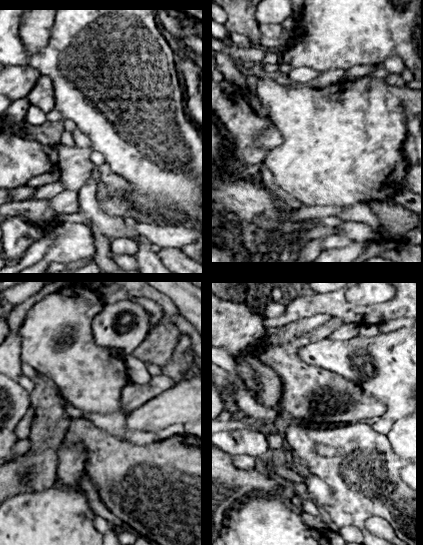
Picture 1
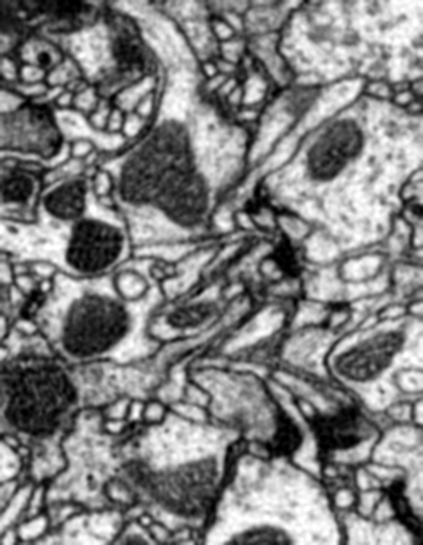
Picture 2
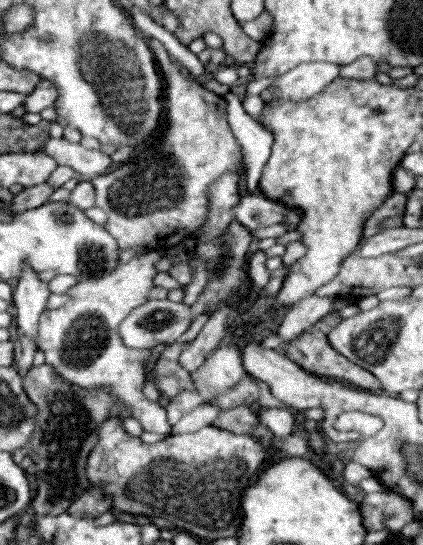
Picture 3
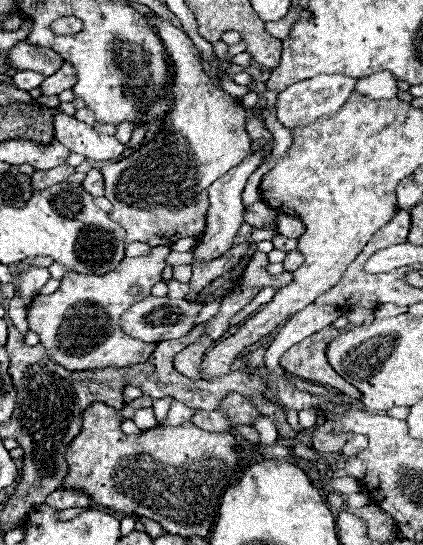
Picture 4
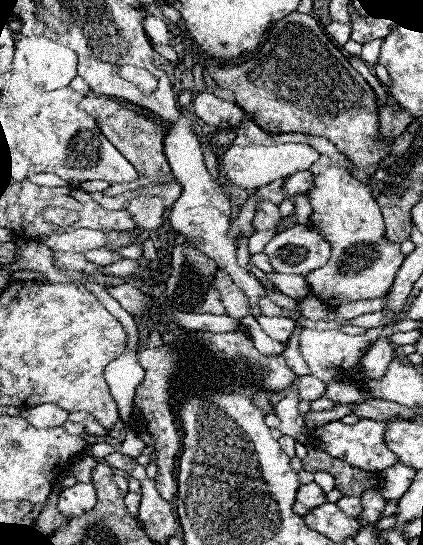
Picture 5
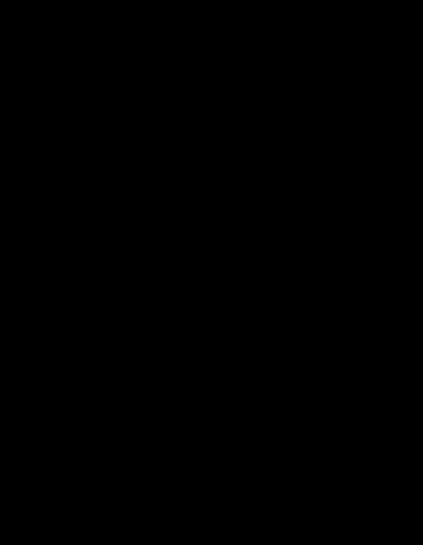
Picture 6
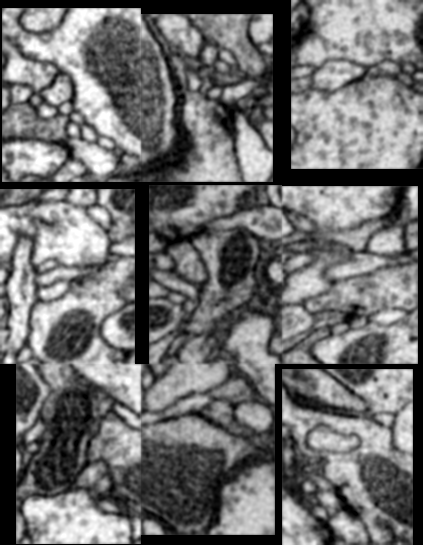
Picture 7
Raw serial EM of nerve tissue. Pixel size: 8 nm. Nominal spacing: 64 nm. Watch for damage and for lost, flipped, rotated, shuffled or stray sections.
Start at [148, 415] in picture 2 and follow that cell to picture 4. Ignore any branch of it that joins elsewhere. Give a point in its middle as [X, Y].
[161, 408]

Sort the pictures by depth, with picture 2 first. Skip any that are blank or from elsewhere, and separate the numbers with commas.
2, 4, 3, 7, 5, 1

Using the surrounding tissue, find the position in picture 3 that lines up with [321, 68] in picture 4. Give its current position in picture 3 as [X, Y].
[302, 59]

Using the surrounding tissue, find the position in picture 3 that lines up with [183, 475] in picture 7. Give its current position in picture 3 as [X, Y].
[210, 487]

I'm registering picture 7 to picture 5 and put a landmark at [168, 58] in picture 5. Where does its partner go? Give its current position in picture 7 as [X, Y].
[304, 470]

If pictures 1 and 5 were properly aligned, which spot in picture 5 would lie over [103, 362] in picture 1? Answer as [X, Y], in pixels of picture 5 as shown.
[328, 224]

